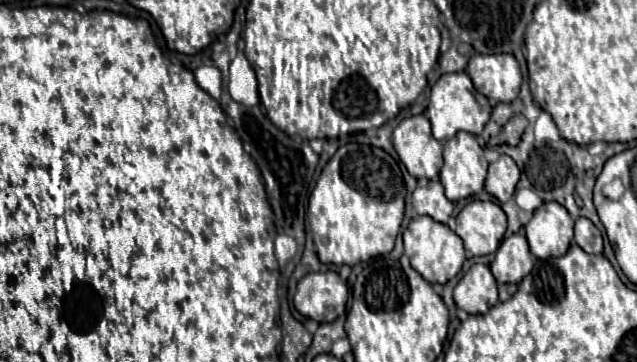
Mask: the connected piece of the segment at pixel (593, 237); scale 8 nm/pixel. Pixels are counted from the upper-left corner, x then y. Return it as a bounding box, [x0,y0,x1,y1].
[574,218,602,254]

